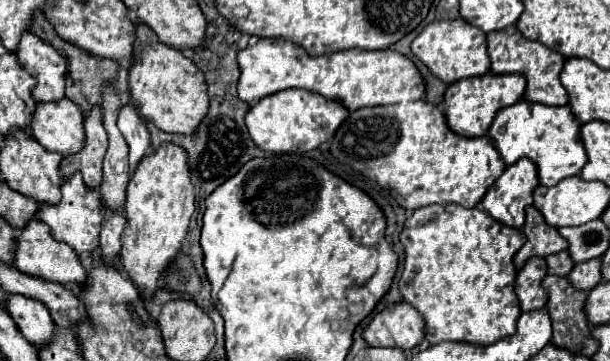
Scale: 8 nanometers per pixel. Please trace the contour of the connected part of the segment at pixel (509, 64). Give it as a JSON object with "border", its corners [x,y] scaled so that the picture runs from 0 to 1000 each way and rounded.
{"border":[[[838,69],[821,86],[805,86],[798,97],[802,114],[802,158],[805,158],[805,202],[854,202],[864,213],[864,252],[861,274],[874,285],[890,285],[890,291],[930,291],[933,263],[926,241],[920,235],[916,202],[923,191],[926,158],[880,114],[867,114],[854,97],[854,86]]]}

